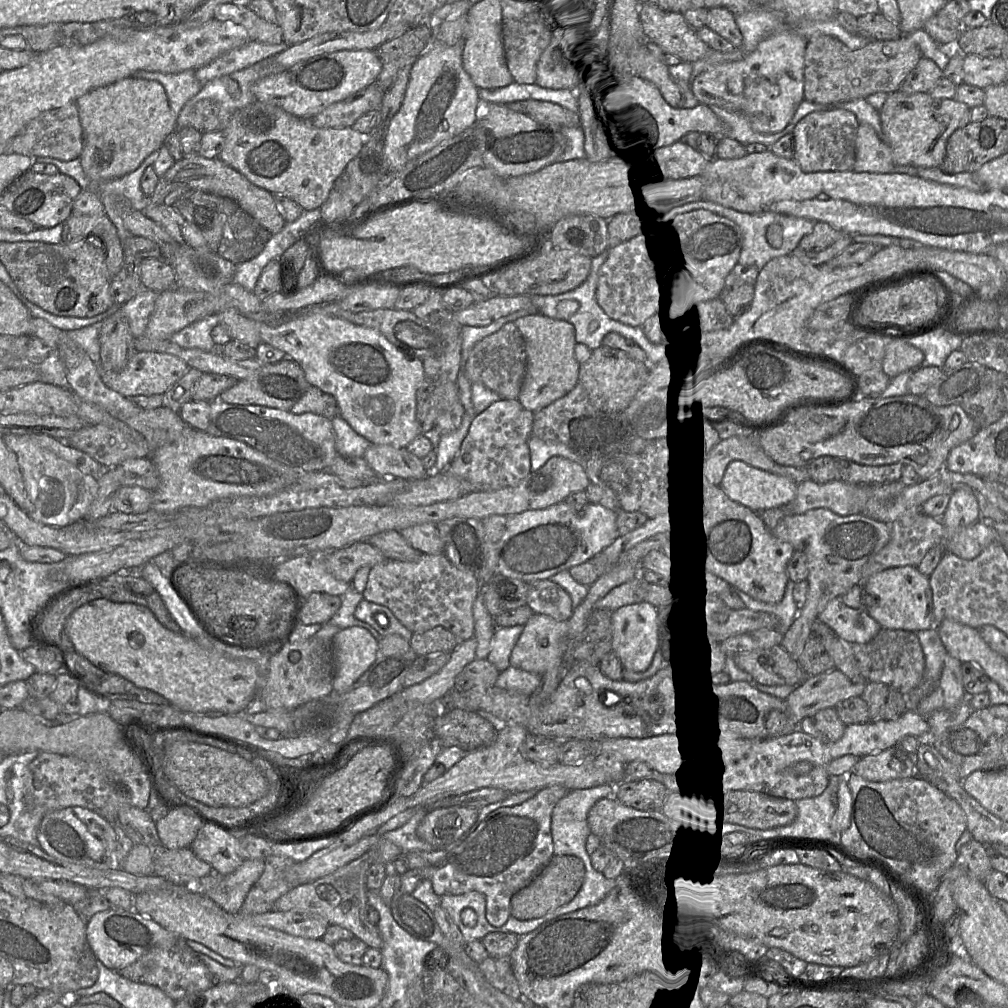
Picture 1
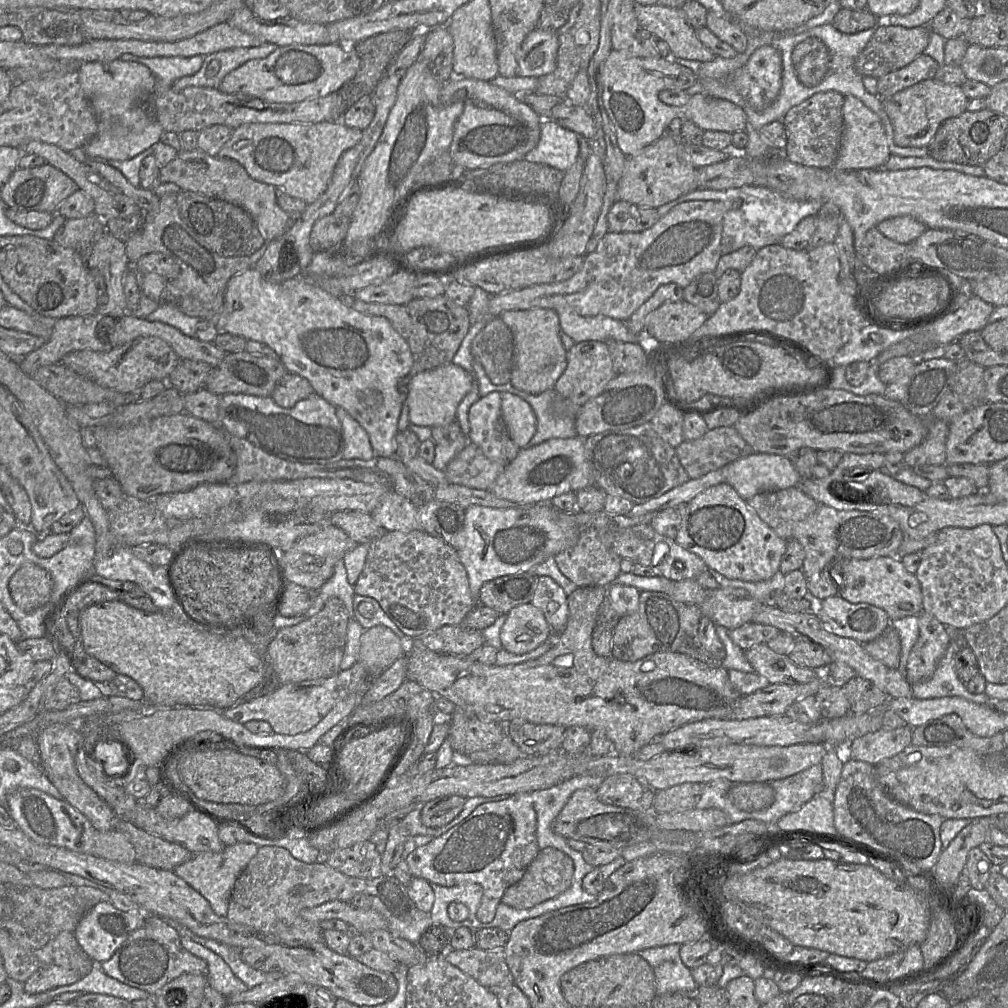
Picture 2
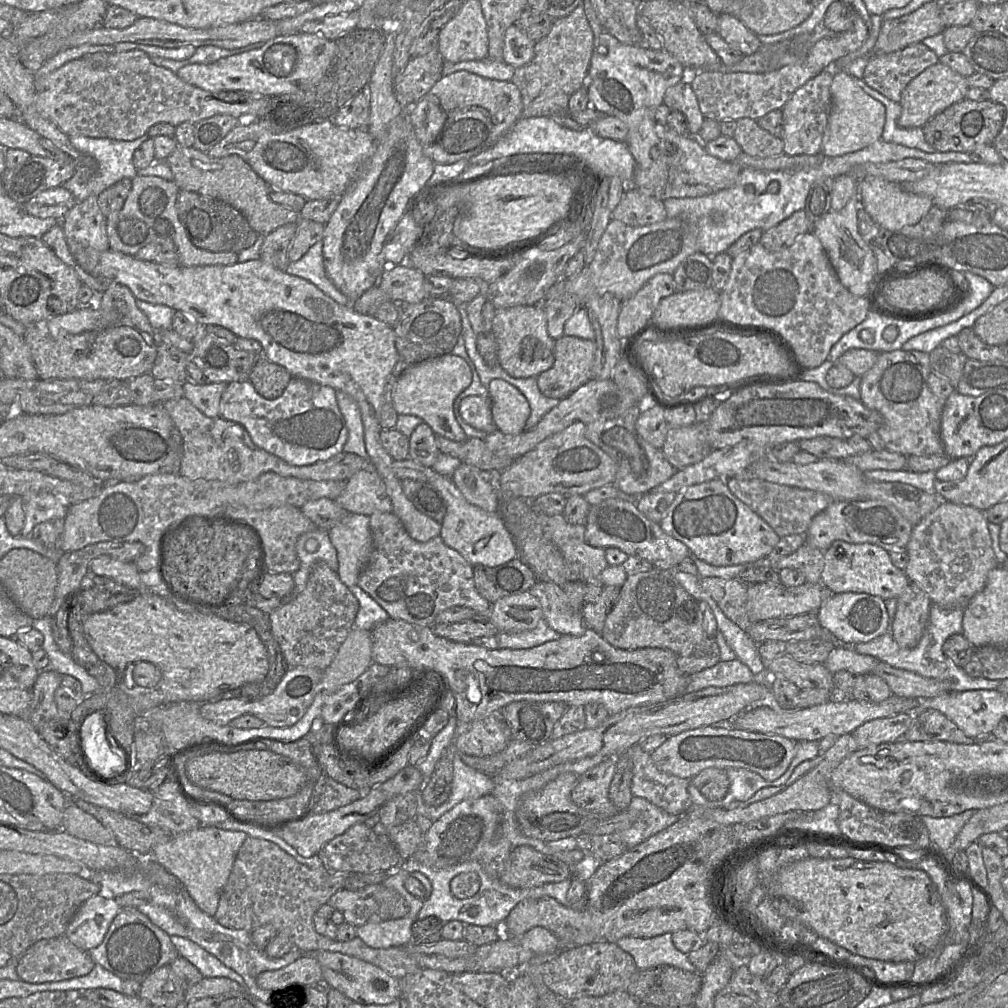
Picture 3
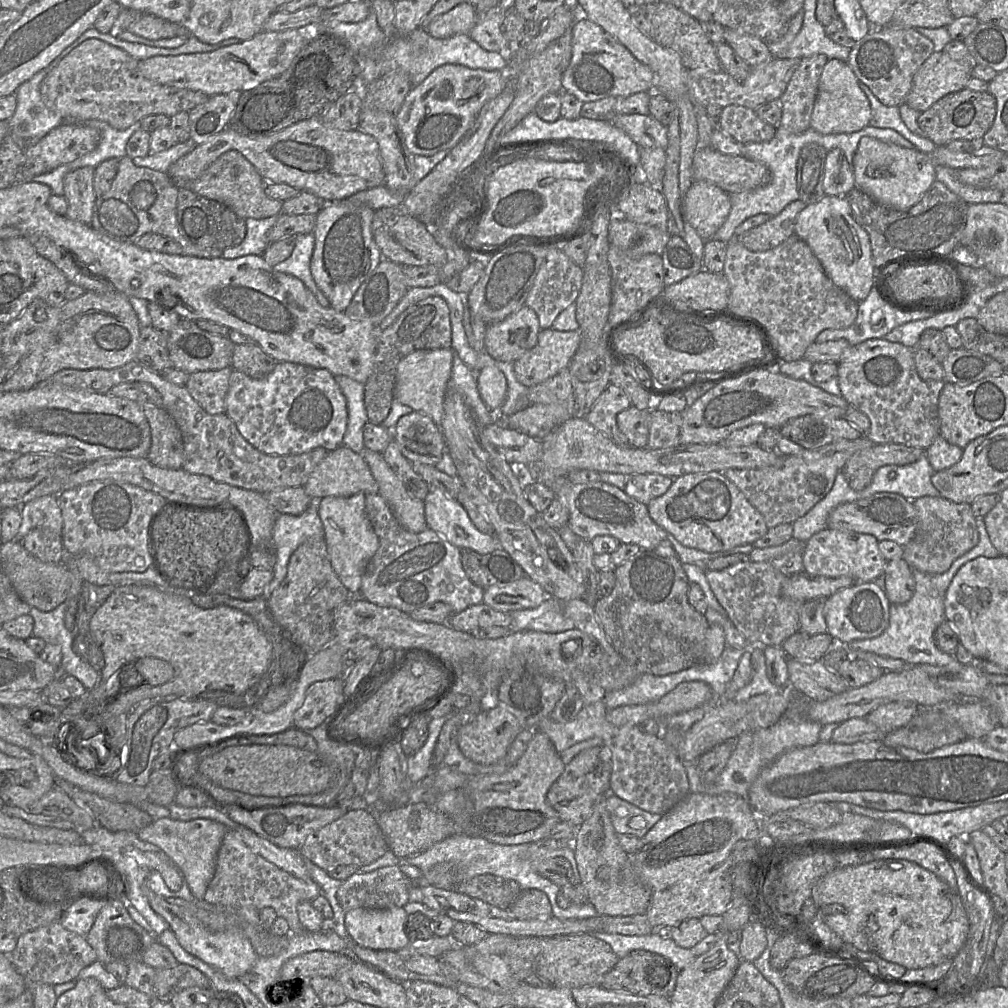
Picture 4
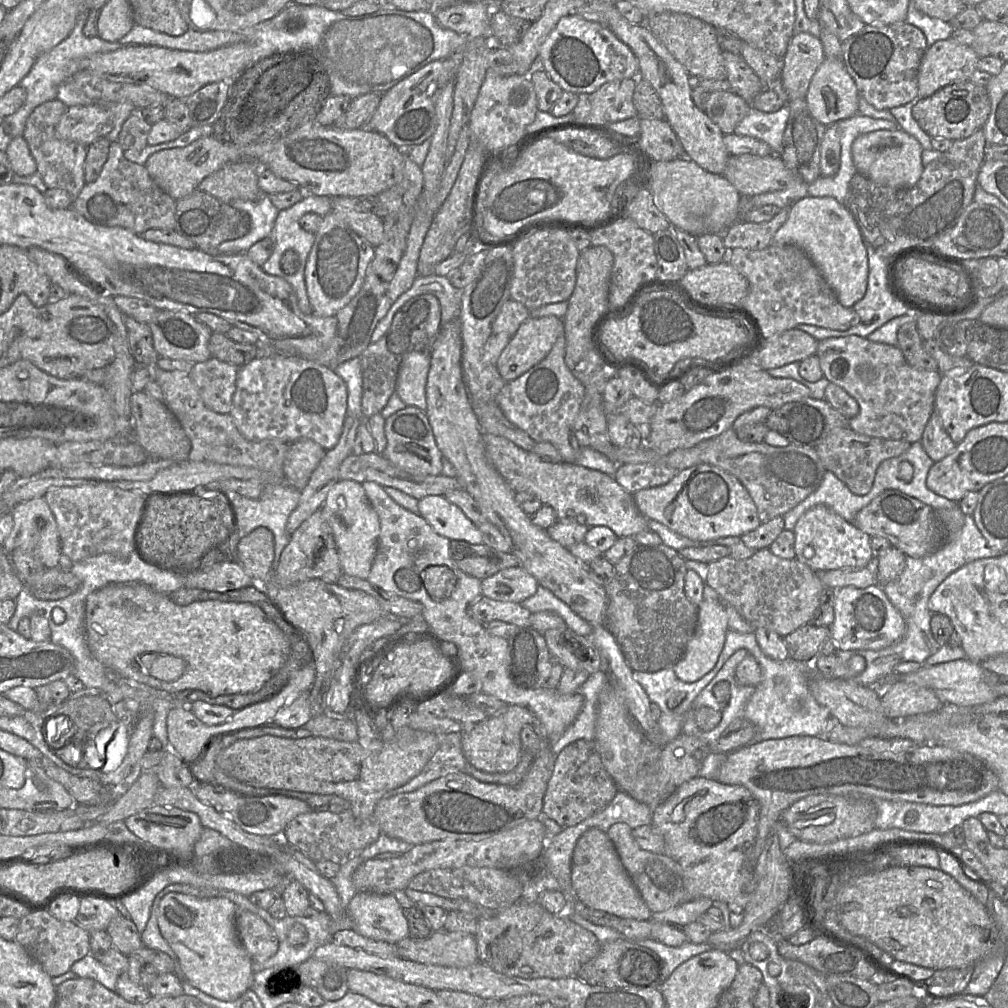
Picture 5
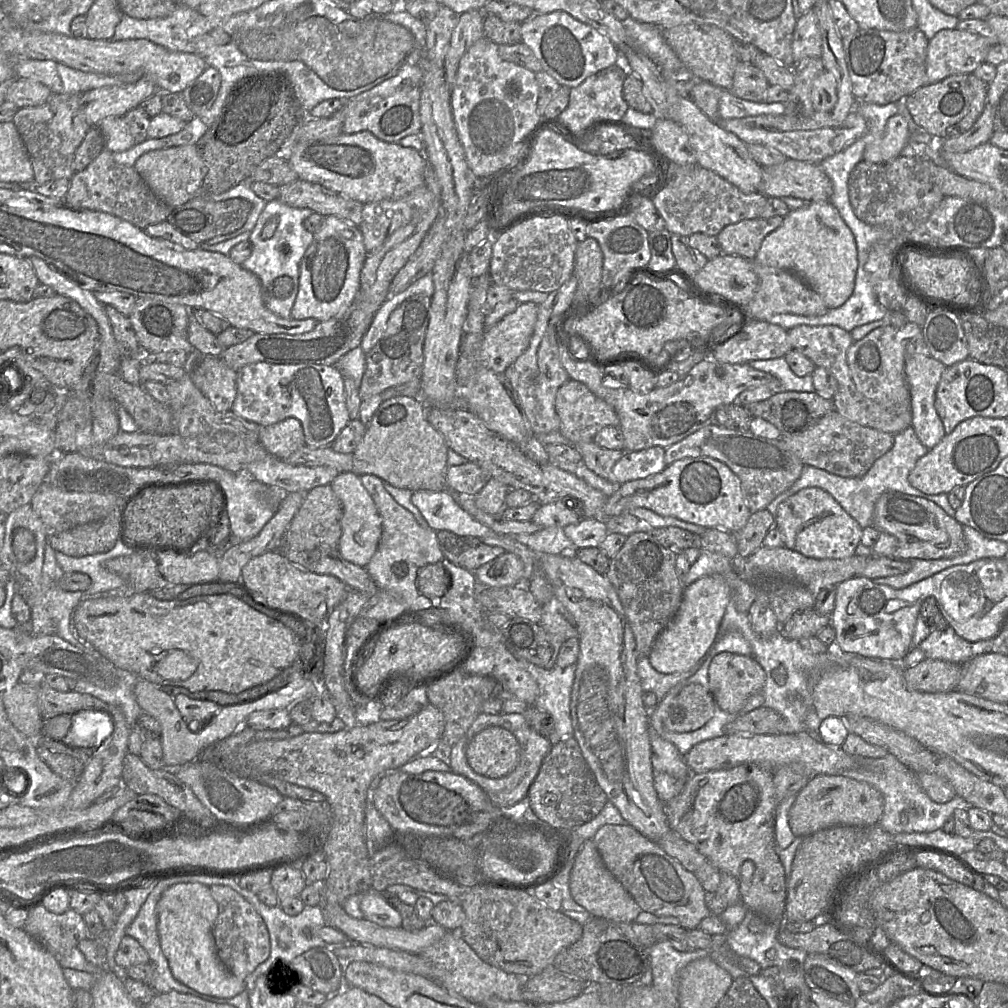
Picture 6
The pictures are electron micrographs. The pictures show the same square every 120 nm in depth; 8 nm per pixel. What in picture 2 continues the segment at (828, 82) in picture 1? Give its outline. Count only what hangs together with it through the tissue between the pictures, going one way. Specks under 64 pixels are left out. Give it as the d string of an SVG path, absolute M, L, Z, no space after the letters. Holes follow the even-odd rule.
M880 23L876 28L873 37L866 47L857 57L854 67L855 70L863 77L880 78L890 72L899 70L919 55L923 54L928 46L931 37L930 26L918 26L914 28L906 28L902 26L893 26ZM809 38L796 45L791 59L800 82L808 87L818 85L830 70L830 52L817 38Z

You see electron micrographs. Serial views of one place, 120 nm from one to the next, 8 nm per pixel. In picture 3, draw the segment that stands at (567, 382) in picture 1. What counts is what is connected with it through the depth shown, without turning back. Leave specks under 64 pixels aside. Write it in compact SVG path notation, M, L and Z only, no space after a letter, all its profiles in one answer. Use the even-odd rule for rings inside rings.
M519 305L496 310L491 331L498 344L500 367L514 378L537 377L554 363L554 339L547 331L547 319L541 305Z

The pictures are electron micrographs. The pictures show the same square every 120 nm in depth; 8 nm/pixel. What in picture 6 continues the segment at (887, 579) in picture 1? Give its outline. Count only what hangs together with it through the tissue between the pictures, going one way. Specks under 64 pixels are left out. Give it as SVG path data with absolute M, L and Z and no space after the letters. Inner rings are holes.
M804 488L779 507L772 502L769 511L776 516L776 526L781 531L784 547L815 559L843 559L856 554L861 543L863 528L826 491Z

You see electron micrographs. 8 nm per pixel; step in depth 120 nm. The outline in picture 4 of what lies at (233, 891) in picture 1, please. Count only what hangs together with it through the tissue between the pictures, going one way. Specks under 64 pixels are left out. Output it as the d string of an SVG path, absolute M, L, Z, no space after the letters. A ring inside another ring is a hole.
M159 817L137 835L141 840L160 848L182 871L194 897L204 900L208 885L215 874L217 854L227 831L226 826L209 819L180 821Z

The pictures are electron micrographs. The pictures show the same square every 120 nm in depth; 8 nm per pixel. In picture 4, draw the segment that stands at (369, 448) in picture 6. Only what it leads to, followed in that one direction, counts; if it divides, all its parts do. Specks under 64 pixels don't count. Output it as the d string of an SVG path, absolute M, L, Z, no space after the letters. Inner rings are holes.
M413 410L398 420L394 439L401 453L411 463L435 466L446 452L440 426L419 411Z

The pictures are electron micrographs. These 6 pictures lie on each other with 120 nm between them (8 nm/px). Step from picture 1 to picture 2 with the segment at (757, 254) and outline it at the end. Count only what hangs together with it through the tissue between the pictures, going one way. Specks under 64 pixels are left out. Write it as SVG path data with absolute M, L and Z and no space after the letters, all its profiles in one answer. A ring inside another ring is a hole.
M750 184L726 190L697 189L658 207L658 214L663 217L675 206L686 201L730 202L729 209L725 211L723 216L722 254L731 253L743 246L751 246L757 251L768 245L780 244L781 239L792 232L803 218L815 216L822 204L821 201L817 200L787 199L769 188ZM734 199L740 201L740 207L737 209L733 208L732 200Z

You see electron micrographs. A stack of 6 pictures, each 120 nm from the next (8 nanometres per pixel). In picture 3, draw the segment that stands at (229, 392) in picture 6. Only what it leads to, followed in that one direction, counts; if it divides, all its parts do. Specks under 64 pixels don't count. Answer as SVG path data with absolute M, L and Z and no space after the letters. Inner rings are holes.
M190 380L183 384L183 397L208 417L220 416L220 403L227 384L199 385Z

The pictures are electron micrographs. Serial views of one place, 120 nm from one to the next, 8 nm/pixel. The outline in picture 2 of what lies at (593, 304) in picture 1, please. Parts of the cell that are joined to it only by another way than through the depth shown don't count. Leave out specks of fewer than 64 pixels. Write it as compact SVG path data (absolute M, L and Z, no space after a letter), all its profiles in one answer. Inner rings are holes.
M564 307L555 311L559 315L561 330L575 343L617 340L639 345L639 337L634 335L622 321L604 316L582 316L572 308Z

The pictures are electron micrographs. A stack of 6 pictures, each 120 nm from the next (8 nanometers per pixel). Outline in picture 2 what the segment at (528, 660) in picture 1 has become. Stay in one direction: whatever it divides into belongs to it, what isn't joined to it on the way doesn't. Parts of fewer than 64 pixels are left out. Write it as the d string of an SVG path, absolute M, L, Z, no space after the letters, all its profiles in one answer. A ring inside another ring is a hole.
M526 603L505 614L500 638L508 652L525 654L537 649L550 634L551 628L542 611L532 603Z

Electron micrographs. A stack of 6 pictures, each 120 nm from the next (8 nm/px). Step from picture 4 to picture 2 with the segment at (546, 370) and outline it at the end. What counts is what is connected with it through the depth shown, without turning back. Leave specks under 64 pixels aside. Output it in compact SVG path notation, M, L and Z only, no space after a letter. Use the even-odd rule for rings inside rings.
M583 341L575 343L567 350L566 357L567 366L553 390L576 406L582 406L588 400L602 393L607 383L617 375L608 346L604 342Z

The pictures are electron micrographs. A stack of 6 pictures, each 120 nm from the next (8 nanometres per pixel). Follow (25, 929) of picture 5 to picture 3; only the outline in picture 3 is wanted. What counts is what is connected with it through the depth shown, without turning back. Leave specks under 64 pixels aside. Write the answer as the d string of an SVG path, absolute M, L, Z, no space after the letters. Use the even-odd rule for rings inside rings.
M66 935L43 939L32 945L16 960L16 972L27 983L58 982L89 974L94 968L90 953L76 947Z

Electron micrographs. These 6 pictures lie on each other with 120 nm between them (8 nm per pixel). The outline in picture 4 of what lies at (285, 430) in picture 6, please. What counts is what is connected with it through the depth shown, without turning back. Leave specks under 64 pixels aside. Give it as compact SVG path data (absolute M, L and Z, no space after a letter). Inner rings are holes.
M344 445L328 451L304 483L303 489L315 500L324 497L350 497L357 493L365 495L379 493L378 484L362 454L356 453Z

